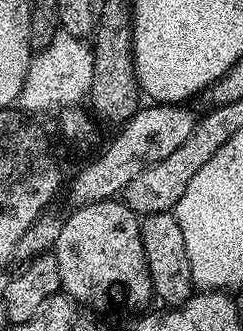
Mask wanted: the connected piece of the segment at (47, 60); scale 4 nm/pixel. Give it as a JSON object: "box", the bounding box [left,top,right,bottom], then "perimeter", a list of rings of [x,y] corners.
{"box":[18,32,94,115],"perimeter":[[[63,32],[56,33],[47,48],[33,53],[32,63],[28,65],[24,87],[18,99],[21,111],[29,115],[44,114],[47,110],[63,111],[65,108],[75,107],[80,101],[87,99],[92,93],[92,81],[94,80],[94,56],[91,45],[83,38],[75,38],[73,34]]]}

